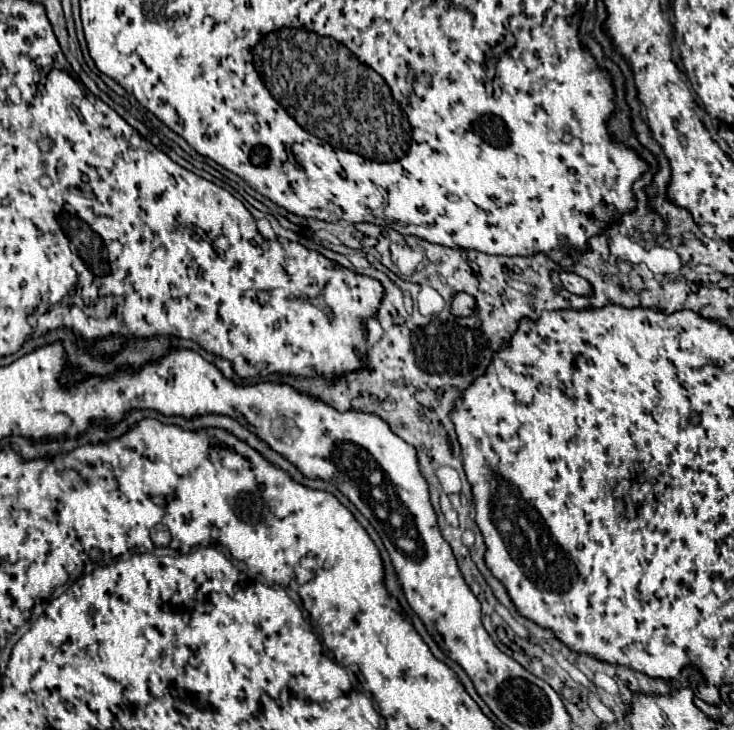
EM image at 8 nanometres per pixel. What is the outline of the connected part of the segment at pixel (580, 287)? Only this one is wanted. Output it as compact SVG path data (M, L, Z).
M560 270L558 276L560 276L560 284L568 292L572 292L572 294L590 294L590 284L582 276L578 276L574 272L566 272L566 270Z

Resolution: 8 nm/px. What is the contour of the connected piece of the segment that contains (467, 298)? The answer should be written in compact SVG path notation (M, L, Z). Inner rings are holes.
M454 294L452 298L452 314L454 316L468 316L474 310L474 298L470 294Z

